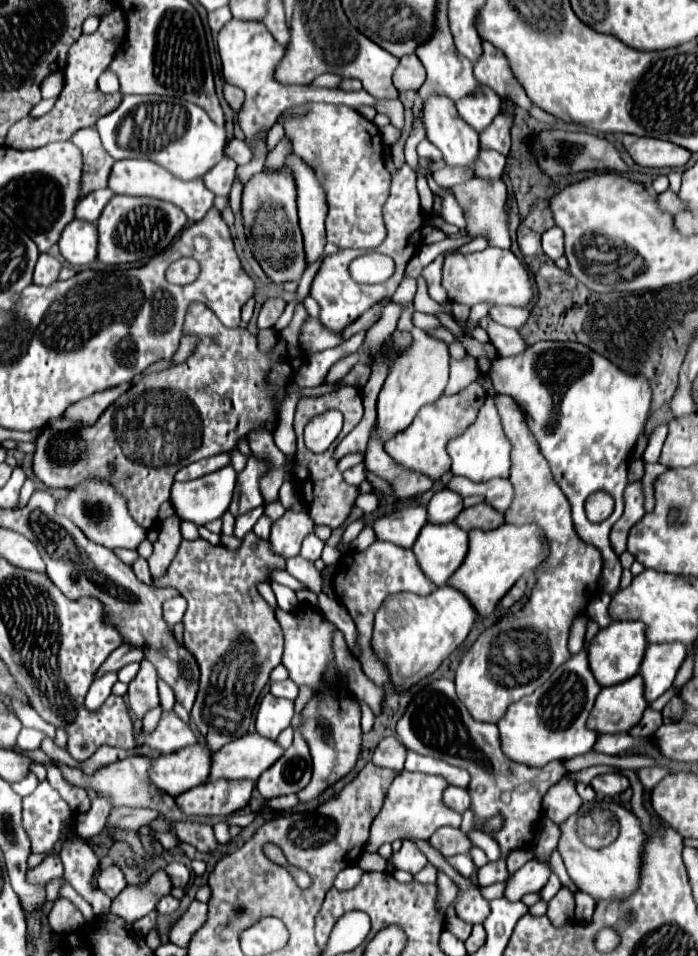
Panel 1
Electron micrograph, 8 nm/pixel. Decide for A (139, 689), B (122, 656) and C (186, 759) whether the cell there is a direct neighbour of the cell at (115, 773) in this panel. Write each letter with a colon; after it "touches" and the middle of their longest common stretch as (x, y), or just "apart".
A: apart
B: apart
C: touches (156, 784)

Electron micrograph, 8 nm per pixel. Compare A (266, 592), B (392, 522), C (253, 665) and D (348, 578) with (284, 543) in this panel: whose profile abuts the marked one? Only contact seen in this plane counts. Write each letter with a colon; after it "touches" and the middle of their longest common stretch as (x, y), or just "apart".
A: apart
B: apart
C: touches (274, 553)
D: apart

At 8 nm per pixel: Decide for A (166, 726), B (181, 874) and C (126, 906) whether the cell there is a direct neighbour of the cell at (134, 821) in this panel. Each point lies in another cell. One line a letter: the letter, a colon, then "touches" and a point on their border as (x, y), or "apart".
A: apart
B: apart
C: apart

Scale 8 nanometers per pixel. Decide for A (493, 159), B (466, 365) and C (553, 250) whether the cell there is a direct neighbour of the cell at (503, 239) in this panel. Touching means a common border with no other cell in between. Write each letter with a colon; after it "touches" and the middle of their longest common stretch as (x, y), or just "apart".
A: touches (485, 181)
B: apart
C: apart

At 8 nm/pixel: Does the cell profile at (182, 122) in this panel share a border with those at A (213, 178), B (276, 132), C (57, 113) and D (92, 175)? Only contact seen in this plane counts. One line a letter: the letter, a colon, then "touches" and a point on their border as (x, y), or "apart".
A: touches (213, 166)
B: apart
C: touches (109, 112)
D: touches (102, 144)

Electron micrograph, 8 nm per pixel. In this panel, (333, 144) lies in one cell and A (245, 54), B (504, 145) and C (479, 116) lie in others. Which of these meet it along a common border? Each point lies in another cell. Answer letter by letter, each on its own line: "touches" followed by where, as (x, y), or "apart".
A: touches (332, 103)
B: apart
C: apart

